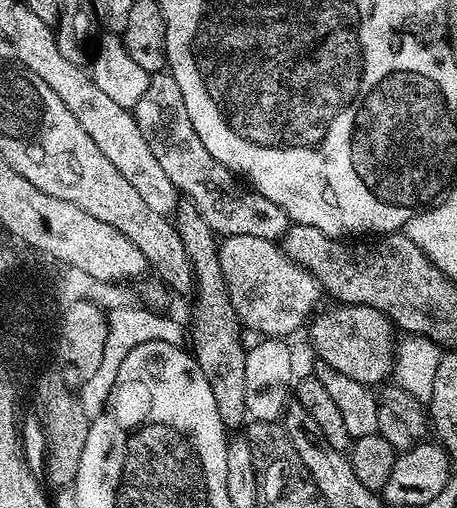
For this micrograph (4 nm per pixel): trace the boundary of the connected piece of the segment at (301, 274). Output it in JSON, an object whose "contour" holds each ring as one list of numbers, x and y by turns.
{"contour":[[238,234,235,235,234,242,248,254,262,254,262,262,223,265,228,298,232,301,237,315,242,317,243,325,261,330,260,334,264,336,289,336,288,334,294,333,300,325,303,327,320,302,320,281,309,270,302,269,298,263,290,260,281,247,270,240]]}

